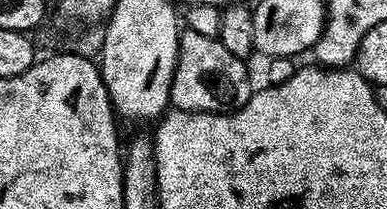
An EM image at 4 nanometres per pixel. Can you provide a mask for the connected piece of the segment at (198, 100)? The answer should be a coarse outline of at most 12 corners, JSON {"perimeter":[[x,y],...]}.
{"perimeter":[[182,30],[169,102],[237,111],[255,90],[246,60]]}

